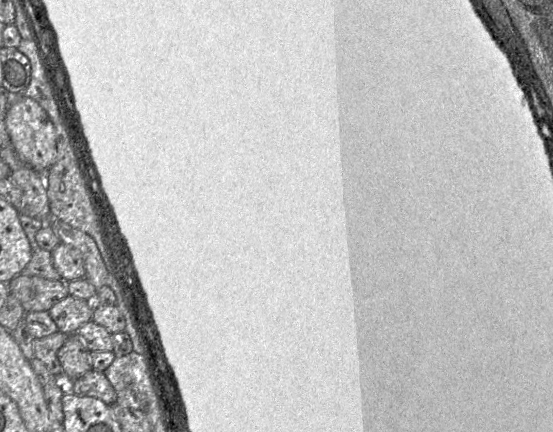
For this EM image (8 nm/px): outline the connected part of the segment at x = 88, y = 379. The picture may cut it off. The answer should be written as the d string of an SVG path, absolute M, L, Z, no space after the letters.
M91 369L72 380L64 375L62 371L62 375L57 377L60 378L63 393L73 392L78 395L94 397L108 406L116 402L116 392L104 372Z

